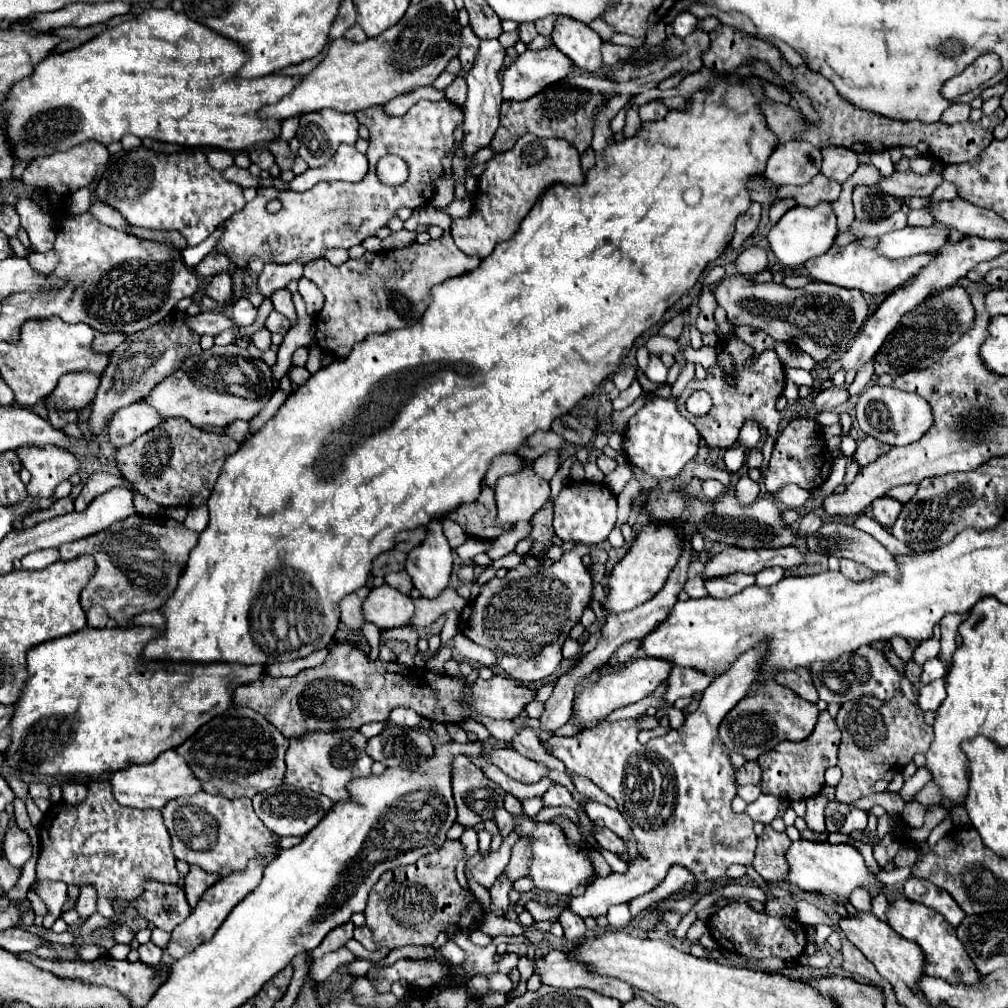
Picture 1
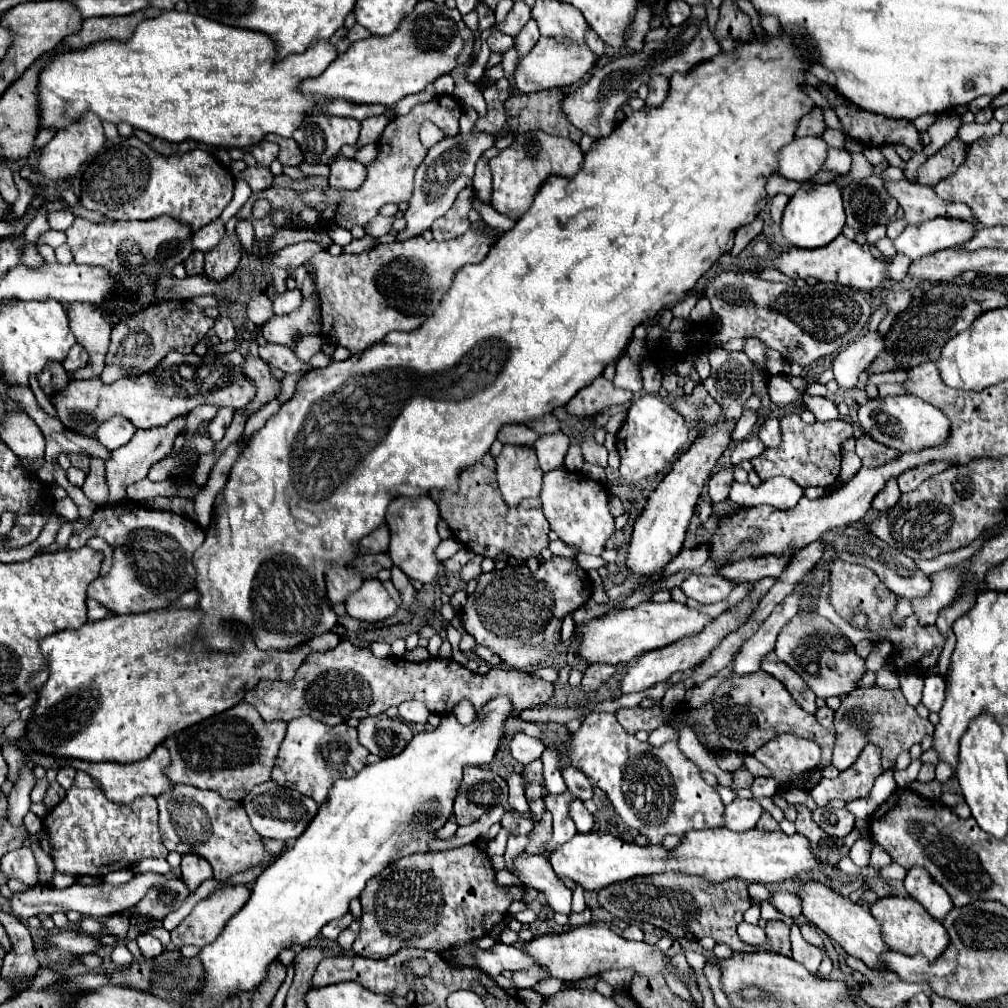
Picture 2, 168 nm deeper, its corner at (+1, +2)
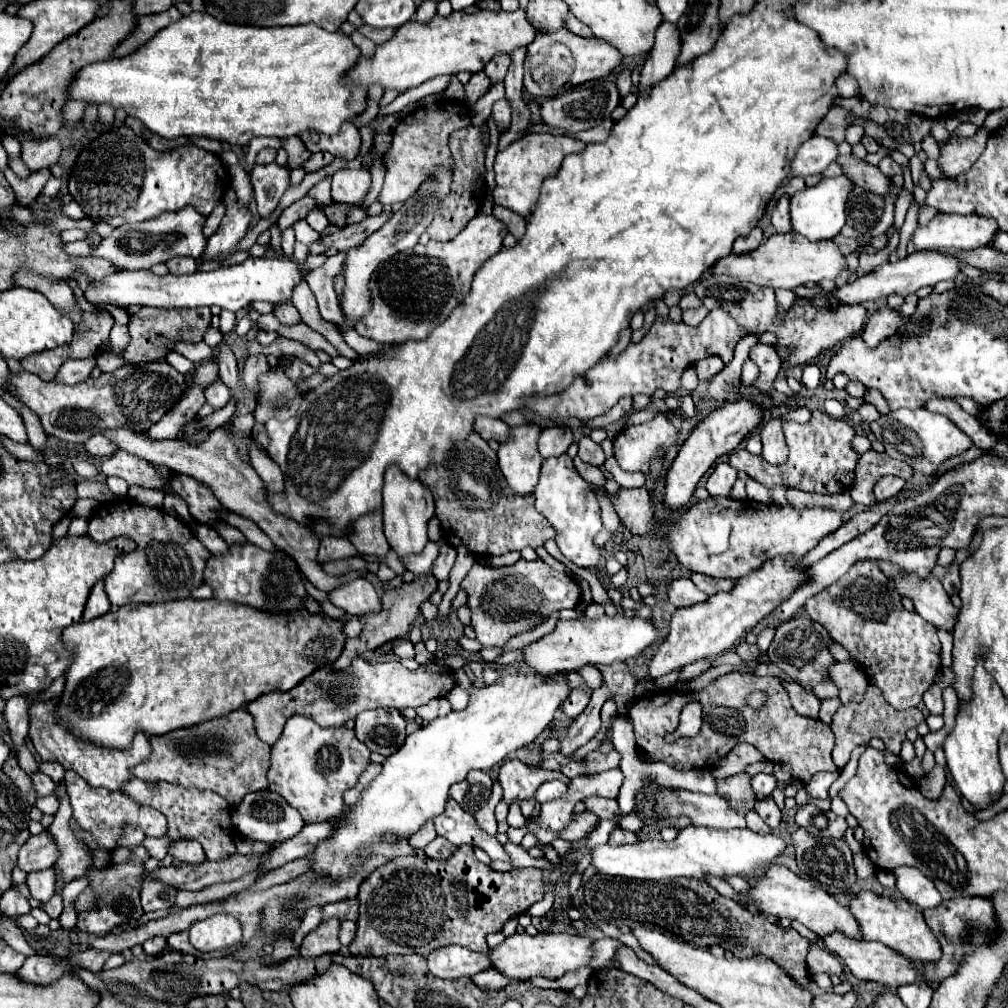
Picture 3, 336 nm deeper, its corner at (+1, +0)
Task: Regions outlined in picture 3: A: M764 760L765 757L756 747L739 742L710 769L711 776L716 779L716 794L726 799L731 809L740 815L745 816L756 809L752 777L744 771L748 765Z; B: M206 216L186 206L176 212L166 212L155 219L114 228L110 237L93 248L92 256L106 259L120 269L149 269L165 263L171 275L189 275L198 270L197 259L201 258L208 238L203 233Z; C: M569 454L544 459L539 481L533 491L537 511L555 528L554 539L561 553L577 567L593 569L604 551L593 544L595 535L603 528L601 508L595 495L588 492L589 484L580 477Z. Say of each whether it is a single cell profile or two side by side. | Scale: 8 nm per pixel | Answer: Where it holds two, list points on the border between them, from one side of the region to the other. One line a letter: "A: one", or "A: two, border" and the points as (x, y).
A: two, border (743, 772), (729, 776), (716, 780)
B: two, border (196, 260), (192, 256), (180, 255), (171, 257), (165, 263)
C: one

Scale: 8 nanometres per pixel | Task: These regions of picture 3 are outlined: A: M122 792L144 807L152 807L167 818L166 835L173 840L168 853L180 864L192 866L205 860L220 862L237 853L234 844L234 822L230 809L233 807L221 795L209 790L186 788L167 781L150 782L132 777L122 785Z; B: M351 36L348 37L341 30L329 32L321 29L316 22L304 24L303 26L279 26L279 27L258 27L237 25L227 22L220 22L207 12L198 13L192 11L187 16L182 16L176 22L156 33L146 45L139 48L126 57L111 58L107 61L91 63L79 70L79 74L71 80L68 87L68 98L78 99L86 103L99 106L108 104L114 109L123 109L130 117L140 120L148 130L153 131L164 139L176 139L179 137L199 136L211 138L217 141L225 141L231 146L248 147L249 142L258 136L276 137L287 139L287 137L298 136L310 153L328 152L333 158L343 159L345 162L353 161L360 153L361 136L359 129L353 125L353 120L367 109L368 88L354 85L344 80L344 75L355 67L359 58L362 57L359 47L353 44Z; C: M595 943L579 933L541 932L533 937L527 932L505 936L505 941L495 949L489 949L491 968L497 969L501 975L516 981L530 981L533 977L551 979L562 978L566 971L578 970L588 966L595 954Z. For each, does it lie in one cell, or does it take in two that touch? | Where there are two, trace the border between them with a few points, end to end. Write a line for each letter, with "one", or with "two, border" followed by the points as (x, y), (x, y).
A: two, border (173, 841), (180, 837), (193, 838), (202, 847), (206, 859)
B: two, border (351, 122), (347, 121), (334, 134), (324, 134), (312, 129), (306, 129), (297, 135)
C: one

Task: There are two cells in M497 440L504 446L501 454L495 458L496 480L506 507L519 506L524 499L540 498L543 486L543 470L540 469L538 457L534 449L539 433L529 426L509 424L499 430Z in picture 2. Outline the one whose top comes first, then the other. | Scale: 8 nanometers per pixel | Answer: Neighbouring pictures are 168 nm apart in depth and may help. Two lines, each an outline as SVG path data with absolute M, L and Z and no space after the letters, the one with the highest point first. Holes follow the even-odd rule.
M509 424L499 430L497 440L505 445L534 447L535 441L539 440L539 433L530 429L529 426Z
M505 445L495 462L497 485L506 507L519 506L524 499L540 498L544 472L534 447Z

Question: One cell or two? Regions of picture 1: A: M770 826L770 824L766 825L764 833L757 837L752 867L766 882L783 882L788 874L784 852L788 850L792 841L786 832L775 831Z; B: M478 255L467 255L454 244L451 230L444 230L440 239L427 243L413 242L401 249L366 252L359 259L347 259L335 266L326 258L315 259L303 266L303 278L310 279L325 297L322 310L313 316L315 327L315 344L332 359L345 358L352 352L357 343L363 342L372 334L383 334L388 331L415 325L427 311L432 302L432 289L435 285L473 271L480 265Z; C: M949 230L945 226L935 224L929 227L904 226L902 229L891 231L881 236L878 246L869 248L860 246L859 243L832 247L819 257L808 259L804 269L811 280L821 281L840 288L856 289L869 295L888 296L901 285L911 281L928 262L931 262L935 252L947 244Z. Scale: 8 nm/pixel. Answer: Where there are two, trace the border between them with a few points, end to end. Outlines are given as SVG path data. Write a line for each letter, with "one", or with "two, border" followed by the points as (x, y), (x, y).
A: one
B: one
C: two, border (874, 250), (894, 259), (928, 252), (934, 253)

